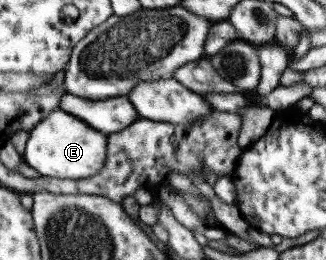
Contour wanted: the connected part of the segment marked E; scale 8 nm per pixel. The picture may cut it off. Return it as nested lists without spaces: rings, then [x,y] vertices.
[[[60,109],[50,111],[28,132],[20,156],[28,168],[36,169],[41,177],[58,179],[86,179],[99,172],[106,158],[106,135],[86,125],[77,117]]]

